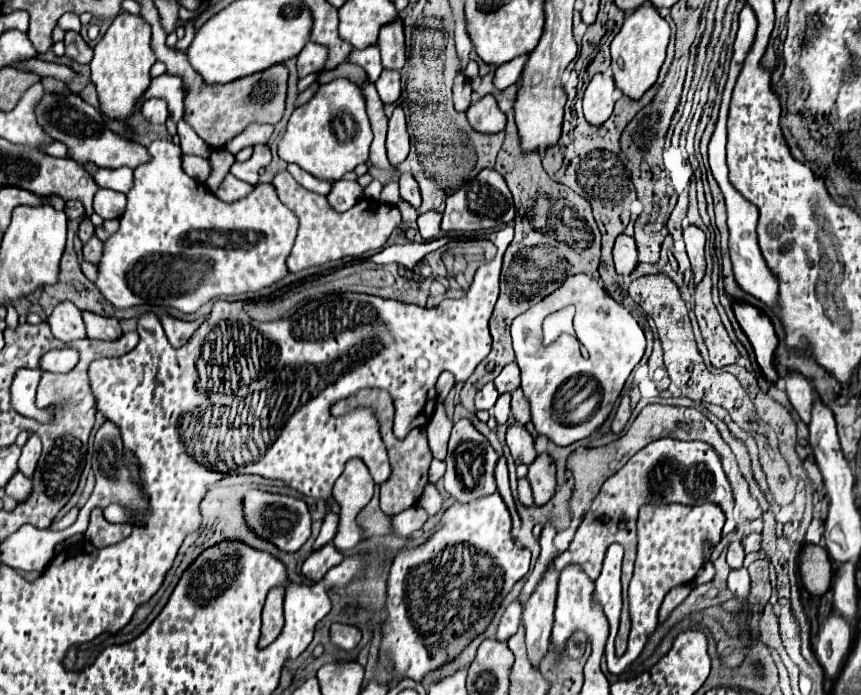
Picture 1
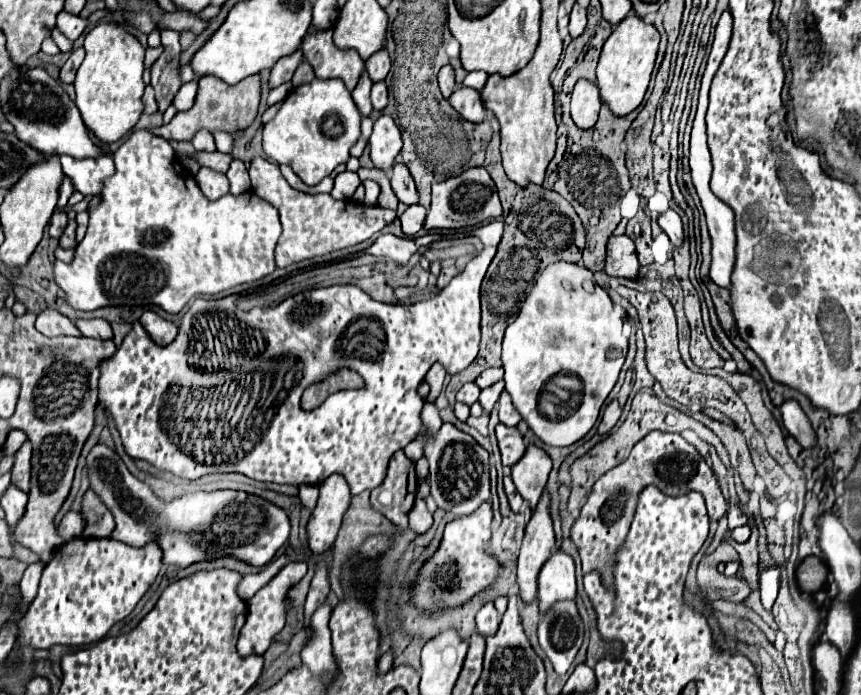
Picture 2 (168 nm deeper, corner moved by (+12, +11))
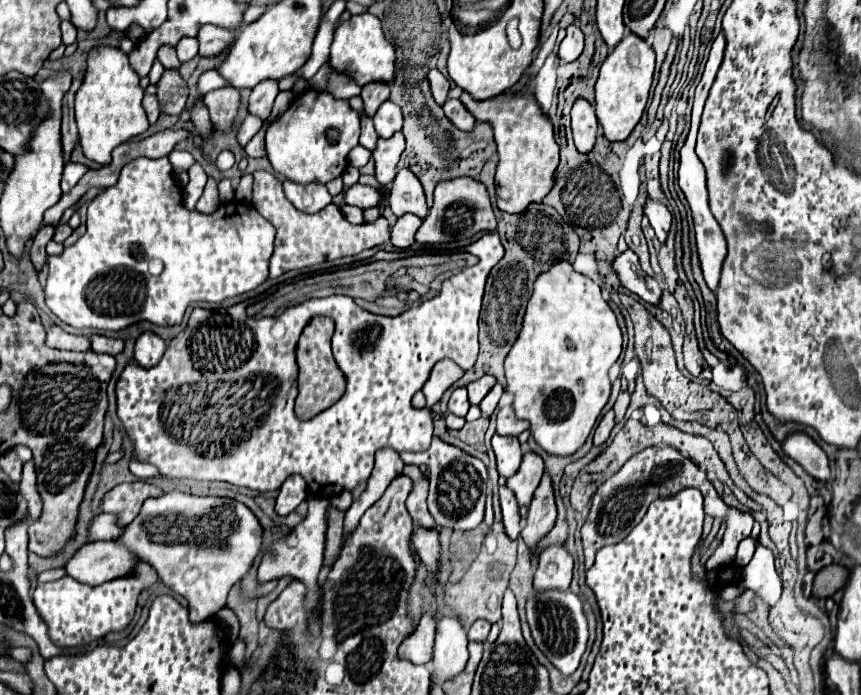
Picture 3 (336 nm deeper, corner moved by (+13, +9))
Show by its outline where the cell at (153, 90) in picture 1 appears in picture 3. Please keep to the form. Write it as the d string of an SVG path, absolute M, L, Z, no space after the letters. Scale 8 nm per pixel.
M206 70L206 72L202 72L202 76L198 78L198 92L200 92L200 94L206 94L208 90L222 88L222 86L226 86L226 80L224 80L216 70Z

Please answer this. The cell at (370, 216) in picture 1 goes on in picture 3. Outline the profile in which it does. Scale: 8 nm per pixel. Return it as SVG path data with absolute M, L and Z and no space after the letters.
M264 170L254 172L252 206L276 226L276 246L270 258L270 278L278 278L288 270L320 264L324 260L354 256L366 248L380 246L390 240L390 224L384 216L372 224L350 224L336 204L328 204L324 210L320 210L320 214L300 214L300 210L296 210L296 206L292 206L292 202L288 202L284 196L280 180Z

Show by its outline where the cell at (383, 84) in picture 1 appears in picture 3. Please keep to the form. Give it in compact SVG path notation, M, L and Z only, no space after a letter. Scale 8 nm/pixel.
M390 100L384 102L384 106L380 106L380 110L376 110L374 114L374 126L382 138L390 138L394 132L398 132L402 128L400 106Z

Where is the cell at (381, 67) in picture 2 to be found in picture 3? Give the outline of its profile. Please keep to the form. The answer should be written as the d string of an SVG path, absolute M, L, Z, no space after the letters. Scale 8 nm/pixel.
M370 82L368 86L362 86L360 96L364 100L364 112L372 116L378 110L378 106L384 100L388 100L388 94L390 94L390 88L386 82Z

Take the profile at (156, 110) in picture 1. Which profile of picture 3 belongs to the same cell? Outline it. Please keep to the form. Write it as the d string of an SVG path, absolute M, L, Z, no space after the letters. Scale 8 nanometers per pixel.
M144 94L142 104L144 104L144 110L146 110L146 114L148 114L150 124L154 124L154 122L158 120L158 116L160 116L160 108L158 108L158 100L156 100L156 96L152 96L152 94Z

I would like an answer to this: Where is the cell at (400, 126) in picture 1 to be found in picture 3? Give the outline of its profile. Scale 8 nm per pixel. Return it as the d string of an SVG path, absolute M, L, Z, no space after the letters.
M401 131L396 132L388 140L378 138L376 142L376 150L372 154L374 162L376 162L376 180L382 186L390 186L394 176L398 172L397 164L400 160L402 152L405 150L405 138Z

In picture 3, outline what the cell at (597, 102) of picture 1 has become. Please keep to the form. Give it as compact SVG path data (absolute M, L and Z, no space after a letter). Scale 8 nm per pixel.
M578 98L572 106L572 134L574 144L580 152L590 152L596 140L598 118L594 112L594 104L584 98Z

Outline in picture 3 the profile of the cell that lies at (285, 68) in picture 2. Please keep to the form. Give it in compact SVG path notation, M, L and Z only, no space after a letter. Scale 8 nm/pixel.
M260 82L260 86L256 86L250 96L250 106L248 106L250 114L256 114L262 120L266 120L272 110L276 94L278 94L278 82Z

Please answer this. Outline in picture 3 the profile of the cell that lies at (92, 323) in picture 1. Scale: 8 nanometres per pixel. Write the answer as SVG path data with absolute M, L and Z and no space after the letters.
M92 334L90 342L92 342L94 352L104 352L104 354L112 354L112 356L122 352L122 348L124 348L124 340L108 338L108 336L100 336L100 334Z

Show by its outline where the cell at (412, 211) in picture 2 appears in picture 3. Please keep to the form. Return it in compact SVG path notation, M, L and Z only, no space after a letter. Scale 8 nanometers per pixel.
M404 214L398 218L398 222L392 226L392 238L390 242L396 248L410 248L414 244L414 234L420 228L422 220L414 214Z

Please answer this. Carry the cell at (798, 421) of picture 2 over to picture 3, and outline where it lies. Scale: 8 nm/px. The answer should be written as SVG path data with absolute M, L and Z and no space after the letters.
M804 432L788 434L782 442L782 450L790 458L794 458L816 480L828 480L830 478L828 456L808 434L804 434Z

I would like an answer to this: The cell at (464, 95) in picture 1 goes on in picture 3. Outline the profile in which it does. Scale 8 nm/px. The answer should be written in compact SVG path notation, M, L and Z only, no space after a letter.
M438 68L430 70L428 80L430 80L430 88L432 88L432 96L434 96L434 100L436 100L438 104L444 104L444 102L446 102L446 98L448 98L450 82L446 80L446 76L444 76Z

